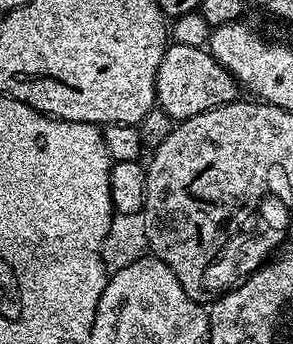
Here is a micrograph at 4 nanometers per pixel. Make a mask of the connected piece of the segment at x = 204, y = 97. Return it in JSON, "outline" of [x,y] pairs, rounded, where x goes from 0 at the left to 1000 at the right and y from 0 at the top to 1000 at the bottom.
{"outline":[[[580,122],[556,154],[556,177],[543,177],[543,212],[536,215],[536,297],[546,320],[567,323],[597,352],[648,346],[696,323],[717,323],[737,311],[758,311],[768,299],[812,297],[816,244],[795,218],[710,142],[696,137],[655,137],[652,131],[611,131]]]}

